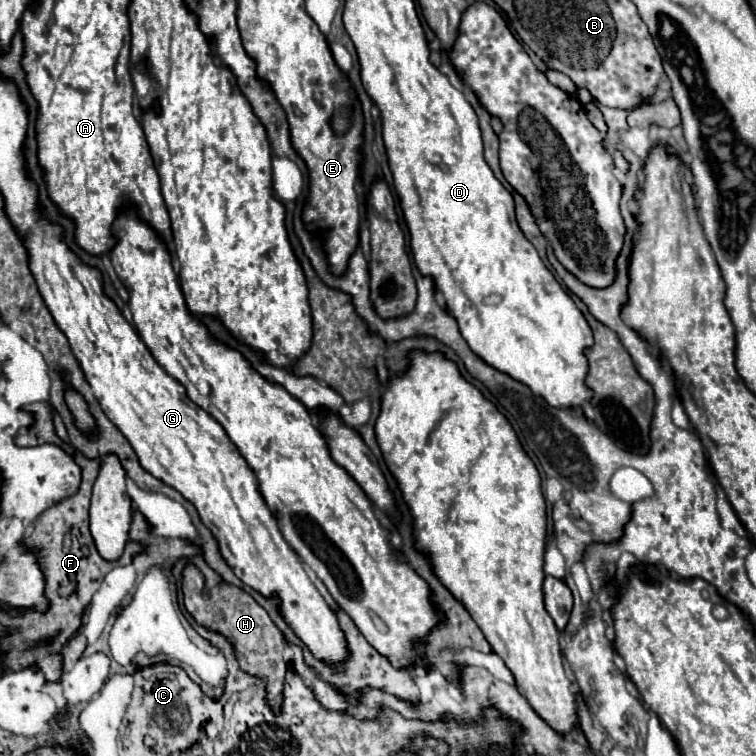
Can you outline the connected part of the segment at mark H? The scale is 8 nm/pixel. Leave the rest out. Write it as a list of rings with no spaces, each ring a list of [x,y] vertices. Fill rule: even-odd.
[[[195,568],[185,570],[183,578],[183,594],[185,594],[185,608],[195,616],[195,620],[211,630],[225,634],[233,646],[239,660],[239,666],[259,678],[267,680],[267,700],[273,710],[279,710],[281,704],[281,688],[287,672],[287,664],[283,660],[283,634],[269,618],[267,610],[261,608],[247,592],[237,590],[235,586],[221,582],[209,594],[203,594],[203,576]]]

